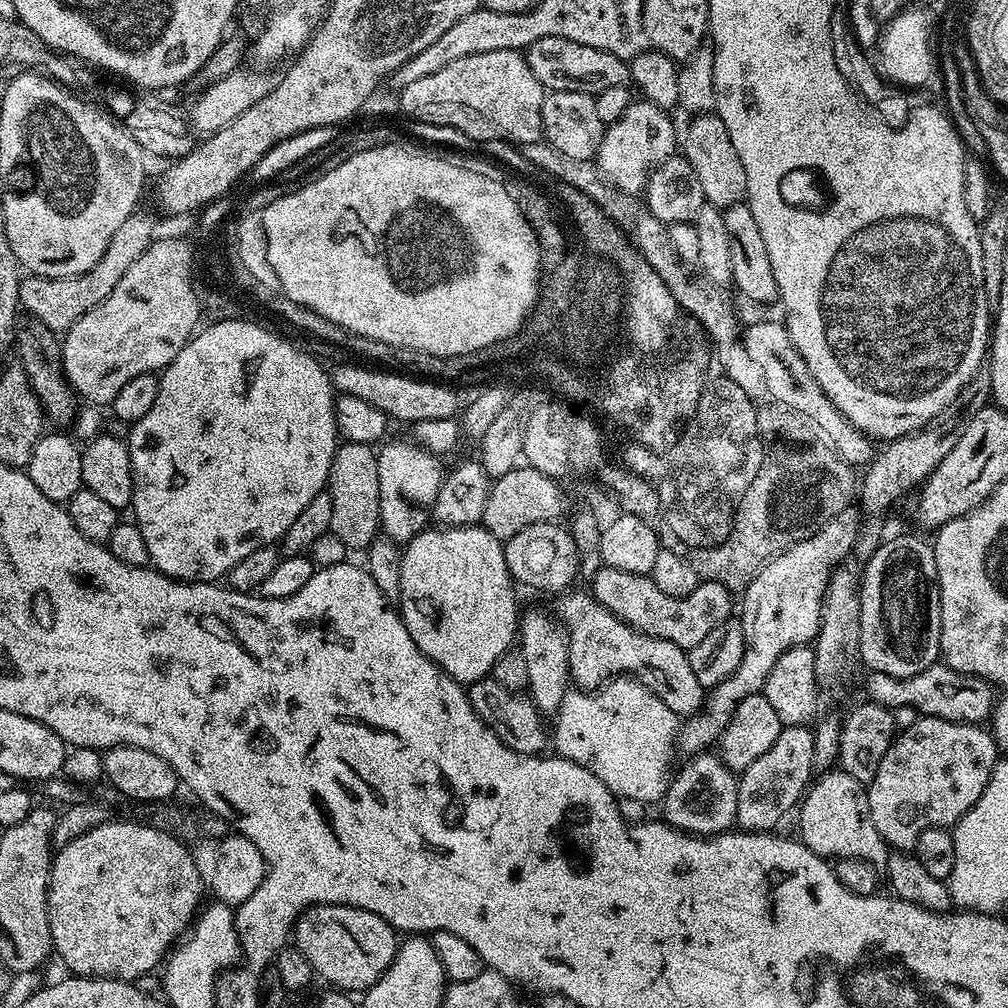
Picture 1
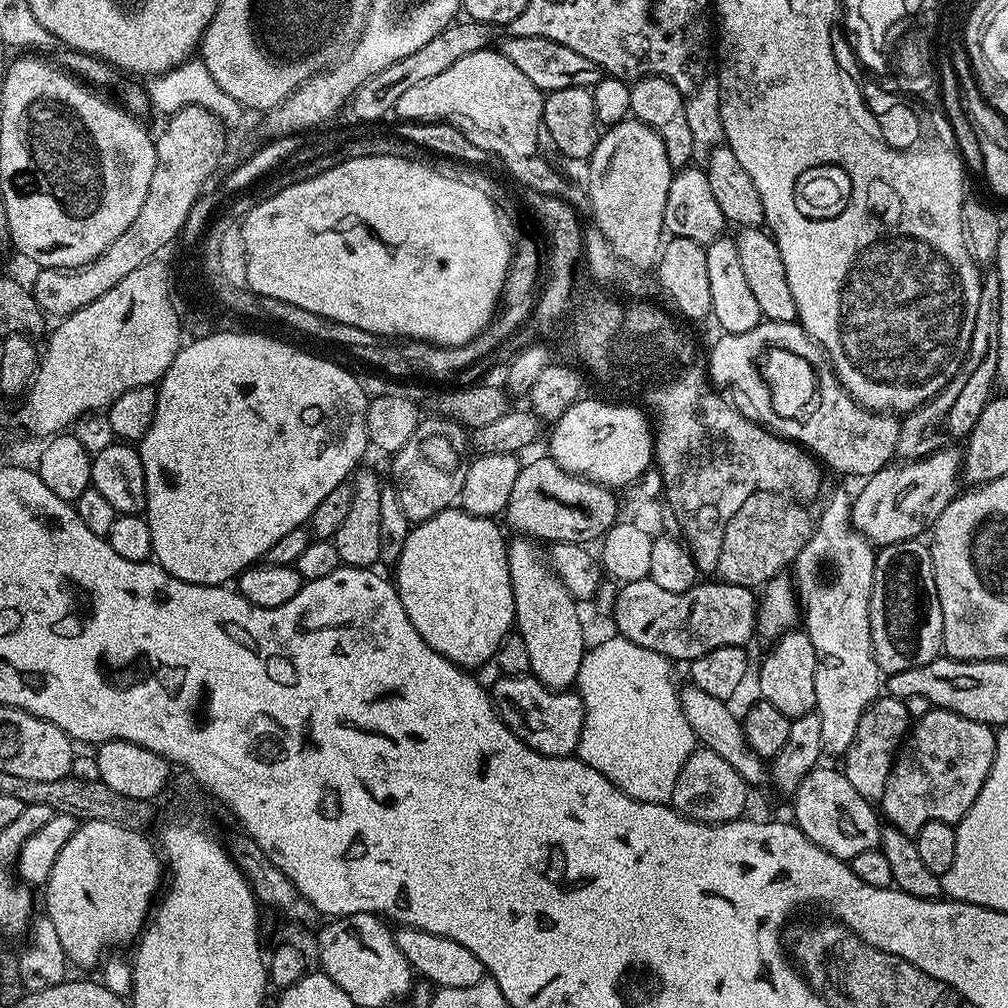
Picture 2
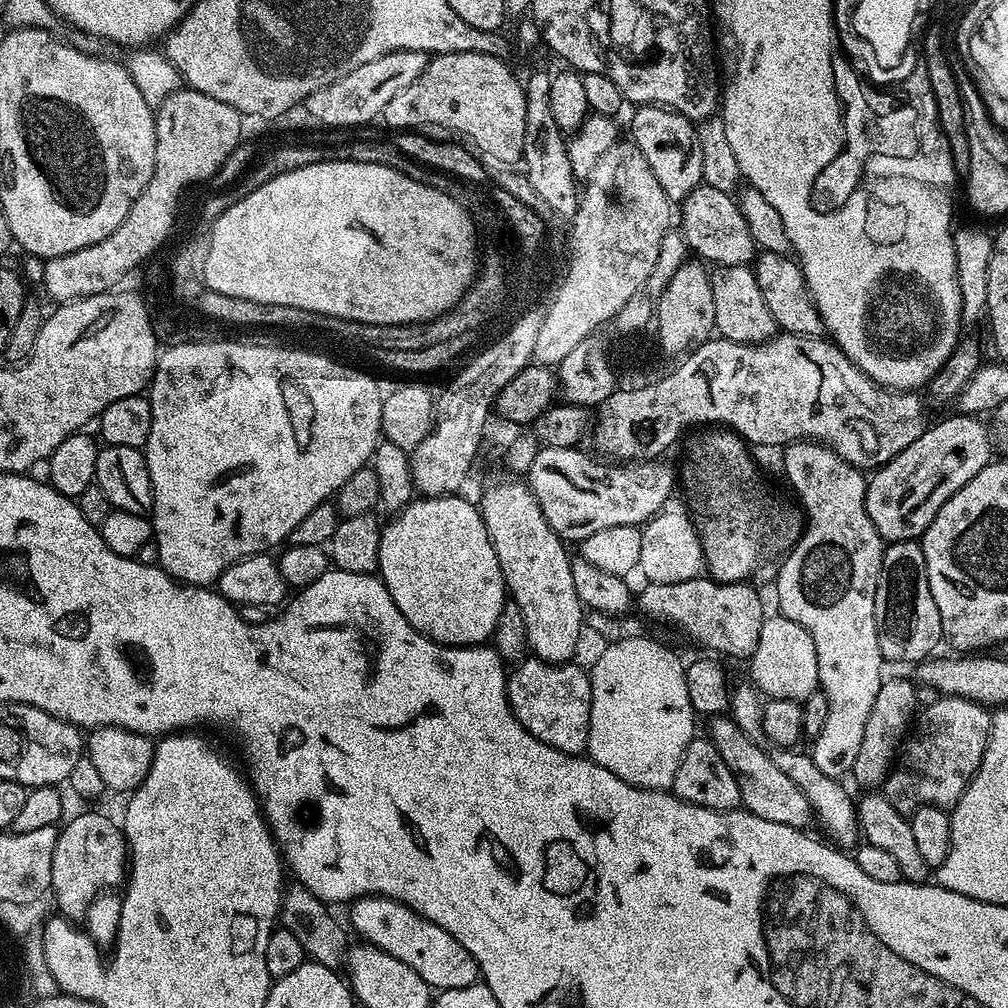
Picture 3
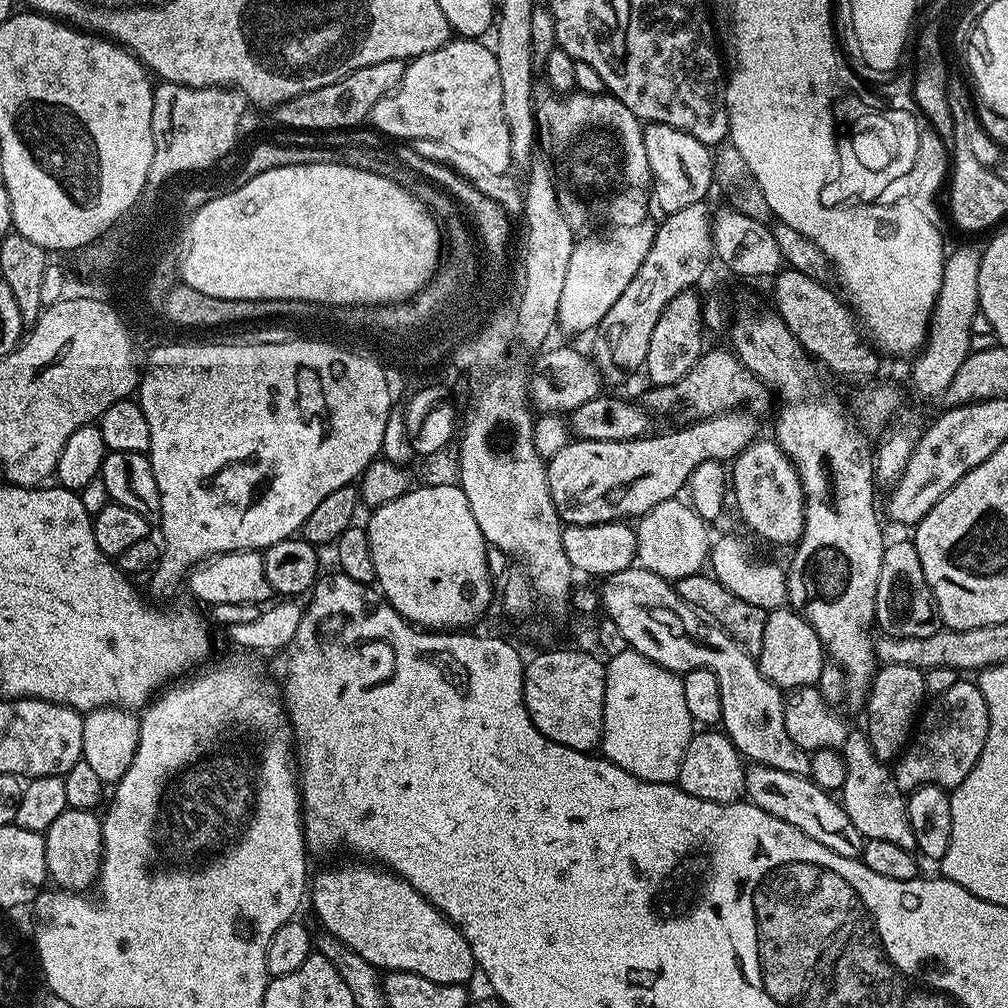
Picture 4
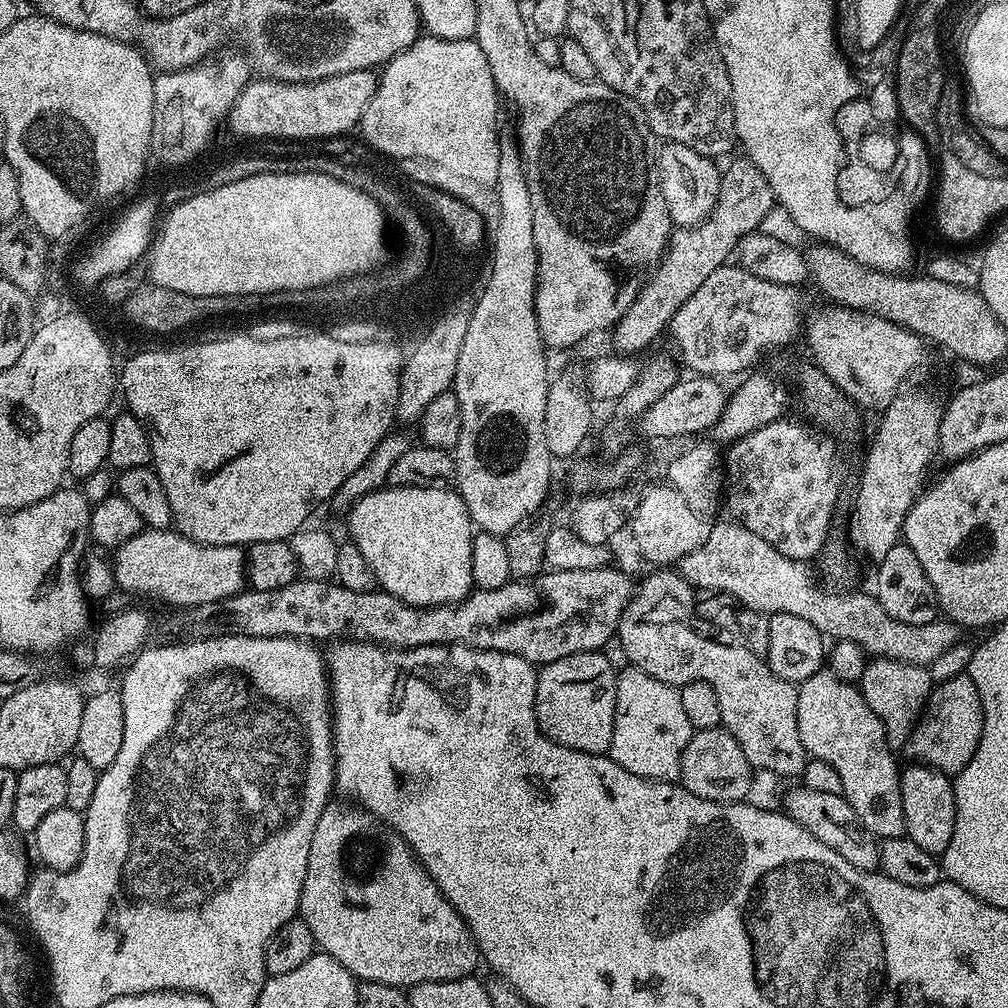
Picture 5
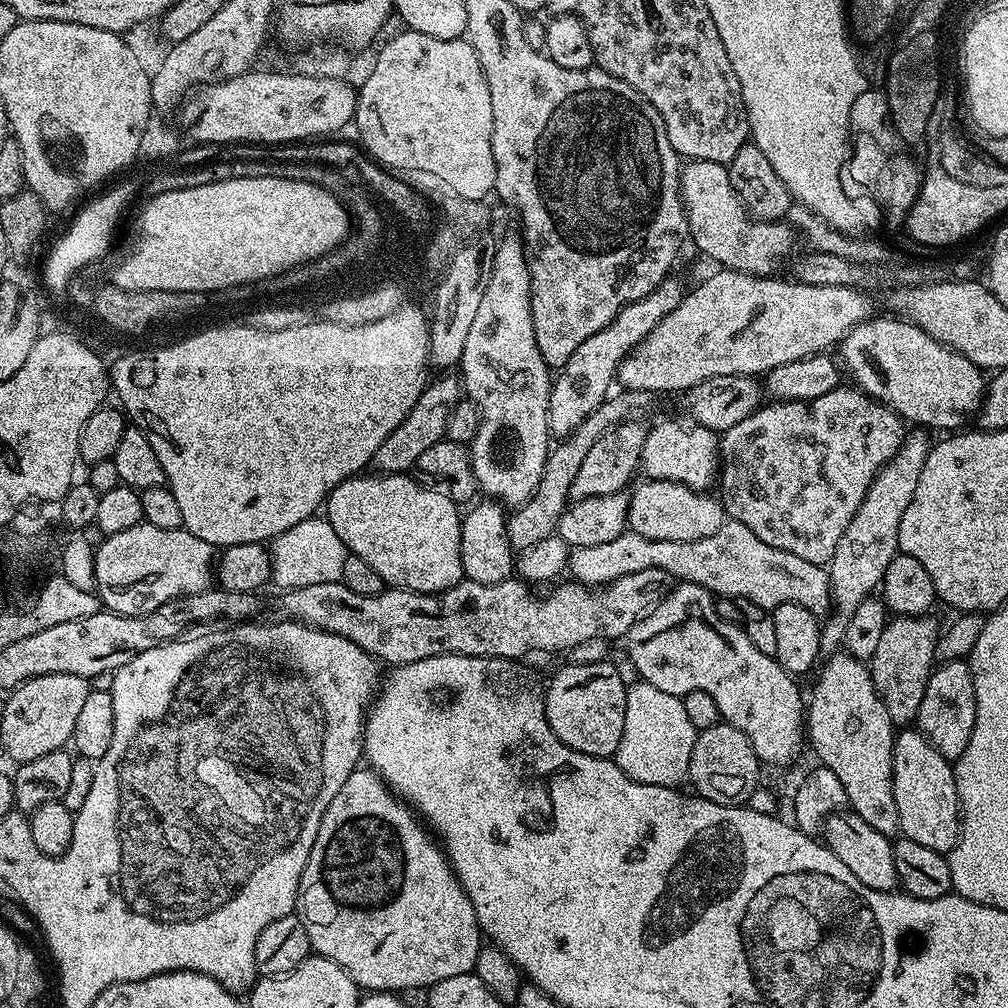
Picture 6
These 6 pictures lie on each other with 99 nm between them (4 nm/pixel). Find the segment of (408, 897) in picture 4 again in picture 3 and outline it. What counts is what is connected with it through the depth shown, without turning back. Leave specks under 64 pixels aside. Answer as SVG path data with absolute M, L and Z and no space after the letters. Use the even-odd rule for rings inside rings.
M363 896L351 908L351 931L356 931L363 943L373 944L378 950L398 958L398 962L406 962L406 966L410 966L429 988L443 990L477 983L480 968L466 946L462 946L458 938L450 938L442 926L434 926L434 922L422 918L412 908L384 896Z

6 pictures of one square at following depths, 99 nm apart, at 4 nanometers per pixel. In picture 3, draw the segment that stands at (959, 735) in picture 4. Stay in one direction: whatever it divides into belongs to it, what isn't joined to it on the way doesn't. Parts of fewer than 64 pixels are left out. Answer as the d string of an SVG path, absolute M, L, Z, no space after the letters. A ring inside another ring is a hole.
M941 696L934 706L923 709L915 717L914 723L898 753L898 763L882 785L882 795L888 799L890 806L903 816L911 817L912 813L922 806L938 806L951 809L961 798L966 786L974 778L986 750L988 735L992 729L992 712L985 705L975 704L973 700L957 696Z

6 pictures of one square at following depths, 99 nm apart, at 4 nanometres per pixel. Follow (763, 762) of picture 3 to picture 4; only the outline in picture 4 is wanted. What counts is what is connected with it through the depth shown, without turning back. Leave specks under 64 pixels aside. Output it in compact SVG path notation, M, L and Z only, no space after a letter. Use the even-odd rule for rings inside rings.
M749 763L744 769L744 790L747 799L766 810L766 814L774 814L774 818L782 818L782 822L790 822L806 838L814 838L814 842L822 842L834 854L842 854L853 858L864 851L864 836L850 822L850 814L846 814L843 803L833 793L819 788L808 776L790 774L782 770L774 770L765 764Z

